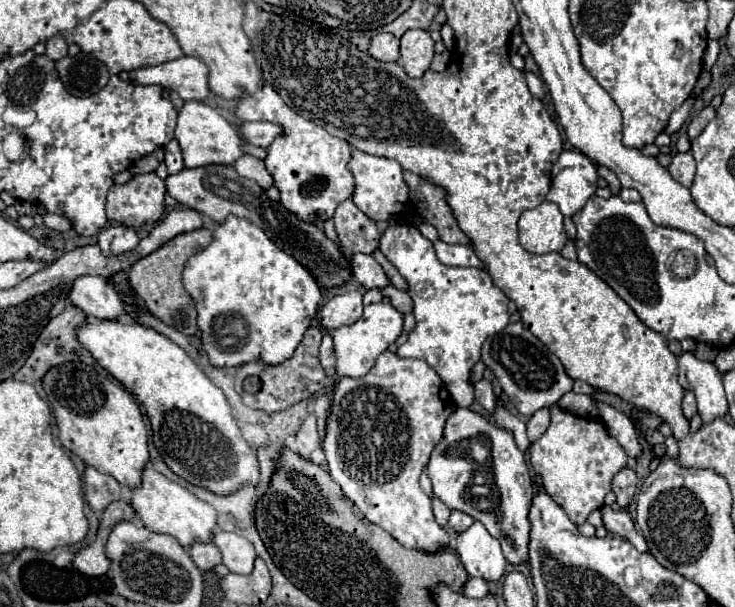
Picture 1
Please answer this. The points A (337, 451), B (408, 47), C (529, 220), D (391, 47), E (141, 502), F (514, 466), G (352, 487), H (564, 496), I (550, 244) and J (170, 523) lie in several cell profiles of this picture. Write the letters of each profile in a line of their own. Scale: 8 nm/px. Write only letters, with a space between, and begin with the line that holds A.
A G
B
C I
D
E J
F
H

